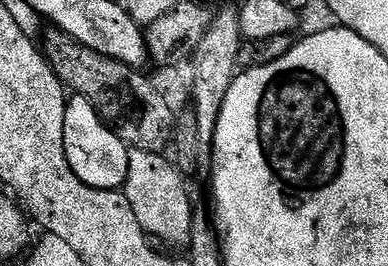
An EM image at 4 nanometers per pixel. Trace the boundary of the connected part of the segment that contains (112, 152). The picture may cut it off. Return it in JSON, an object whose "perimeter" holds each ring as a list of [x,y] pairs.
{"perimeter":[[[76,95],[68,98],[63,119],[63,147],[67,155],[67,163],[71,163],[71,171],[77,178],[92,189],[120,190],[128,173],[129,146],[124,145],[113,134],[97,113],[96,107],[86,97]]]}

